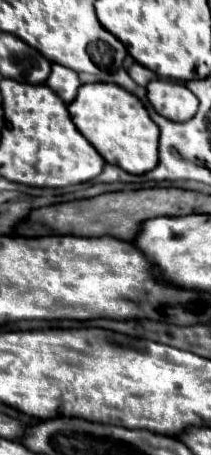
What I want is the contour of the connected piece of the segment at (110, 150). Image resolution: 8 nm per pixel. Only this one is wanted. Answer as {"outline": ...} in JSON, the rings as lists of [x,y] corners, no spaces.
{"outline":[[[88,83],[80,87],[76,99],[68,105],[68,111],[80,133],[96,147],[96,151],[100,151],[108,163],[136,175],[156,167],[160,131],[134,93],[114,83]]]}

